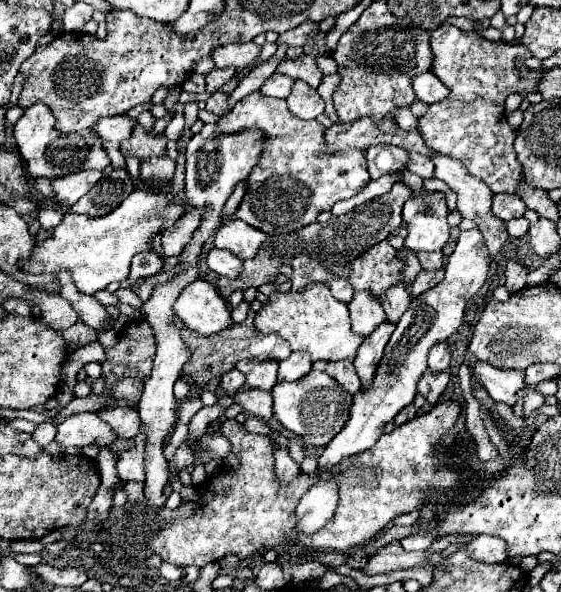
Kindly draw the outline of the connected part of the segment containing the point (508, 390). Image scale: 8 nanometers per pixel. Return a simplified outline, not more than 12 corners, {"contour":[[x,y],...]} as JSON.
{"contour":[[475,360],[473,376],[495,402],[515,404],[523,370]]}

